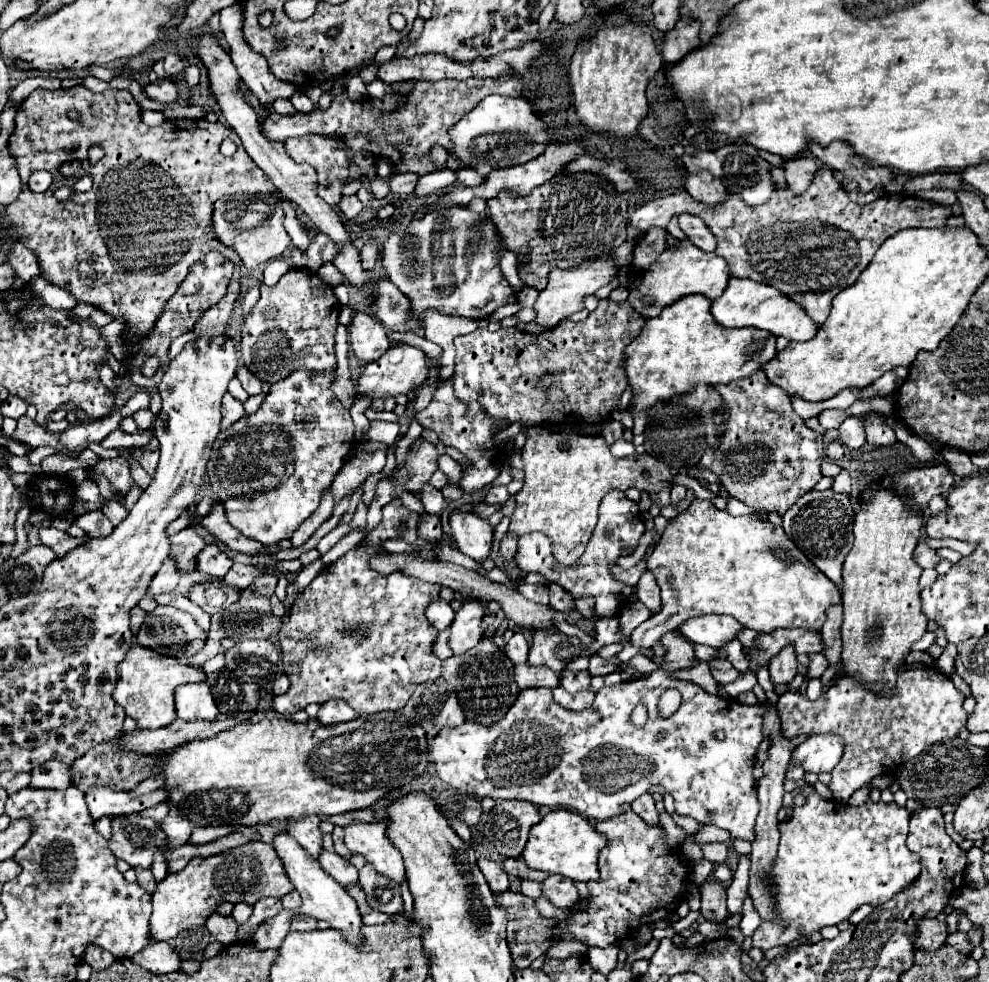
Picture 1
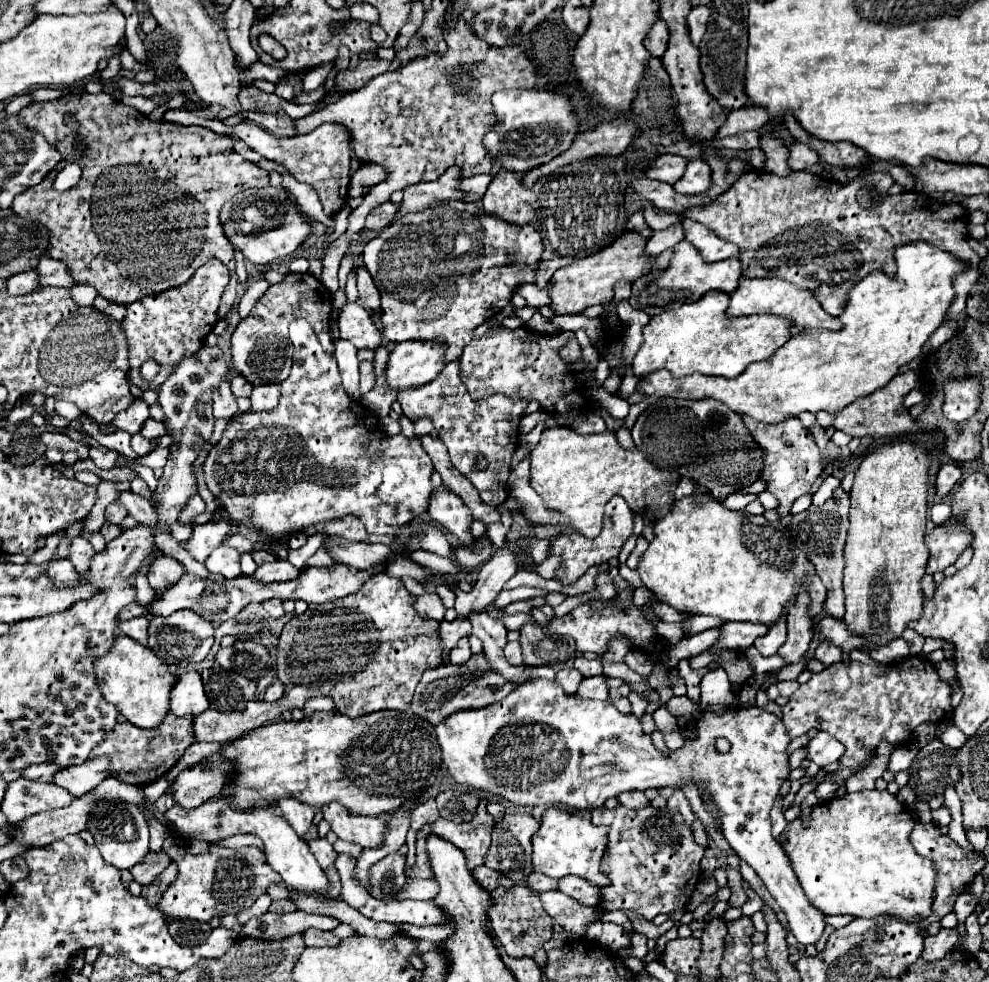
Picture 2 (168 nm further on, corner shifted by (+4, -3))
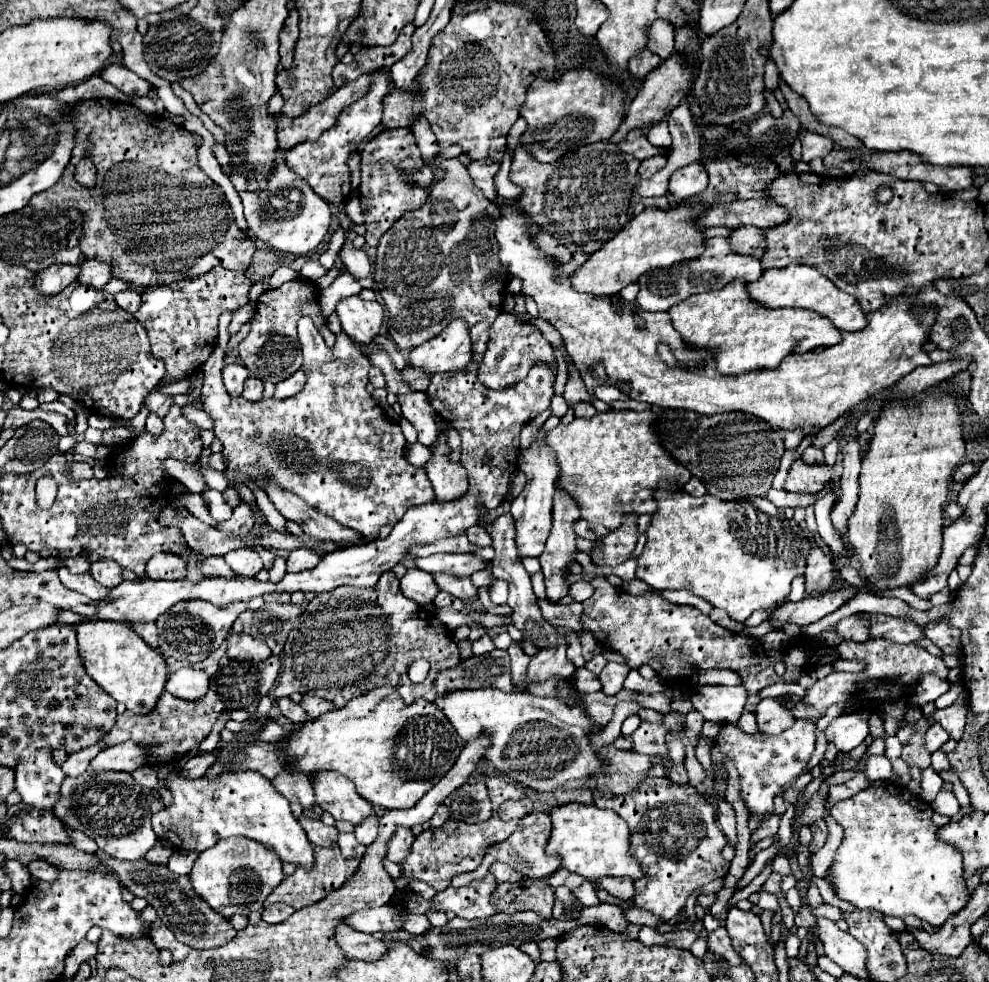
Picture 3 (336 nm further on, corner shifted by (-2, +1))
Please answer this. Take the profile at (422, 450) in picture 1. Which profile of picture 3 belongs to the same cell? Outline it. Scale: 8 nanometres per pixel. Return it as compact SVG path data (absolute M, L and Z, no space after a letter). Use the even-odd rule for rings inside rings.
M304 317L298 323L298 339L302 345L302 371L308 375L306 385L294 397L284 401L264 399L264 401L246 401L246 399L230 399L226 387L222 383L222 367L224 367L224 349L216 349L208 361L204 363L204 387L202 387L202 403L204 411L214 421L214 433L222 441L222 455L226 459L226 479L234 485L244 485L244 479L250 479L256 487L262 487L262 479L274 481L276 485L292 491L300 499L304 499L310 507L326 513L336 519L340 525L350 527L362 533L368 541L376 539L380 527L394 527L408 507L432 503L434 491L428 481L424 467L414 467L404 457L404 435L398 423L392 423L382 407L372 399L366 391L370 359L356 349L346 333L336 337L336 345L326 347L322 335L316 331L312 319Z

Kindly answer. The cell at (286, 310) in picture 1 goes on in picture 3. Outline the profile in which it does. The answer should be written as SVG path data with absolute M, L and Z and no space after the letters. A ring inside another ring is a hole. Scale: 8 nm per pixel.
M298 277L294 281L284 283L278 289L268 289L260 295L260 299L256 303L256 313L252 319L252 329L250 329L248 337L238 345L238 355L244 363L244 367L248 367L248 371L254 377L258 377L262 381L278 383L302 367L302 351L296 341L296 323L302 315L312 317L314 325L318 327L318 331L324 337L324 341L328 343L328 347L334 345L336 337L328 329L328 325L322 317L318 293L320 293L320 287L314 281Z

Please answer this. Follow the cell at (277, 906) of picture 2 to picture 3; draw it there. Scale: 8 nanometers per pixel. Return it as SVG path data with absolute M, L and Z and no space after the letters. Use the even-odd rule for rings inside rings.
M274 903L262 911L262 919L266 923L280 923L280 921L286 921L292 913L294 909L288 907L288 903Z

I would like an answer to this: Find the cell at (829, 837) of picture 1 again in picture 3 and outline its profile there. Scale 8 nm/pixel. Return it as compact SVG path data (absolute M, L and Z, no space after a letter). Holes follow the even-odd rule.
M884 783L882 787L868 787L850 799L838 801L830 815L844 829L842 843L826 875L836 897L858 909L880 911L882 915L916 915L932 927L944 925L950 915L964 909L970 895L962 879L962 855L952 845L936 841L938 827L930 821L932 807L920 797L914 797L908 789L894 783Z

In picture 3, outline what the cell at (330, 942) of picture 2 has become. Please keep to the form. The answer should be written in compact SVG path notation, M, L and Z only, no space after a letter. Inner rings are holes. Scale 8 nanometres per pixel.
M348 925L336 927L336 943L344 951L348 959L380 959L382 953L388 949L392 937L386 937L382 941L374 939L368 933L360 933L350 929Z

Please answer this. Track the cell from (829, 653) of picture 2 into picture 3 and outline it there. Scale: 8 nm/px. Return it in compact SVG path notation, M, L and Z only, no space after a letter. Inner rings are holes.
M850 615L846 619L842 619L838 625L836 625L836 633L840 635L842 641L868 641L870 639L870 633L868 633L868 623L858 619L856 615Z

